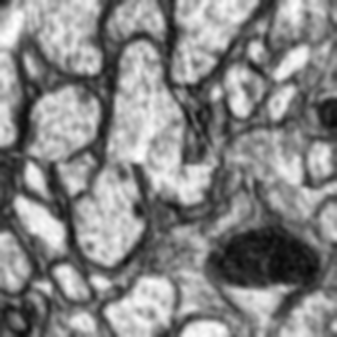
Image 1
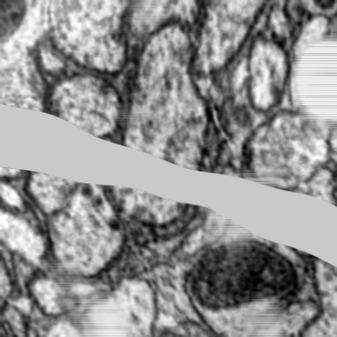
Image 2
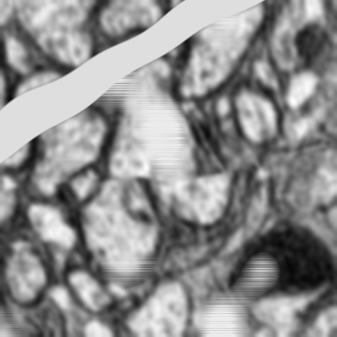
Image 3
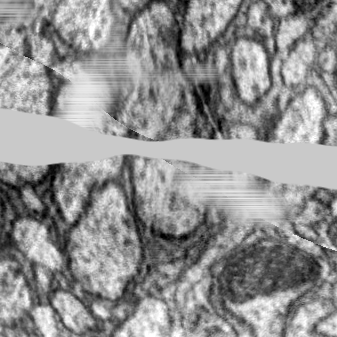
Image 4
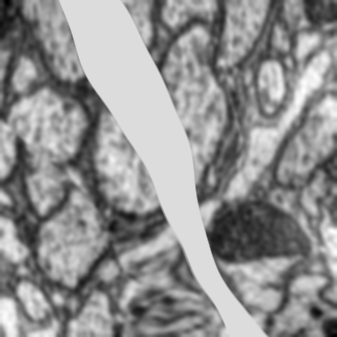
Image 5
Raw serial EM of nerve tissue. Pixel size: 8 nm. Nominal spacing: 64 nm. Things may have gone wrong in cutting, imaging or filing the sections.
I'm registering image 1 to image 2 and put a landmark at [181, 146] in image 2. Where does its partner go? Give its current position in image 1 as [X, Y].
[163, 148]

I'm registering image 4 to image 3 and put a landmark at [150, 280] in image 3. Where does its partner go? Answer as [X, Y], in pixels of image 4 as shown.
[131, 302]

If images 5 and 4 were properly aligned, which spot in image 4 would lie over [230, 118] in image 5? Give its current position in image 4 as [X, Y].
[202, 115]

